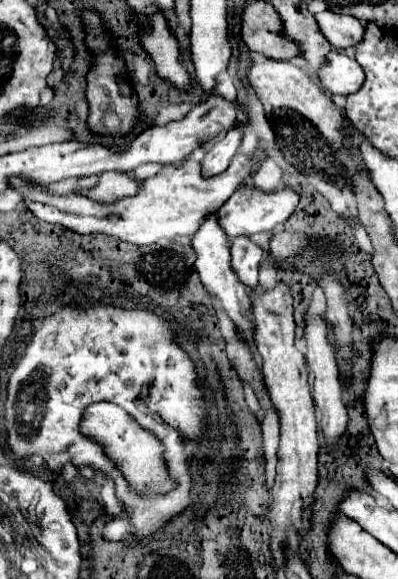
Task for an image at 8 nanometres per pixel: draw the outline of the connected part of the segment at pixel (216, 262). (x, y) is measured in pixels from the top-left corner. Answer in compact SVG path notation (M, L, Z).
M217 212L207 214L205 220L201 222L197 234L193 236L193 248L197 252L197 272L201 276L203 286L207 288L209 294L219 298L219 308L223 314L227 314L233 324L237 326L237 332L241 338L245 338L249 344L253 344L253 322L251 322L251 300L245 284L237 278L235 270L231 268L231 252L229 252L229 238L219 226L219 216Z

